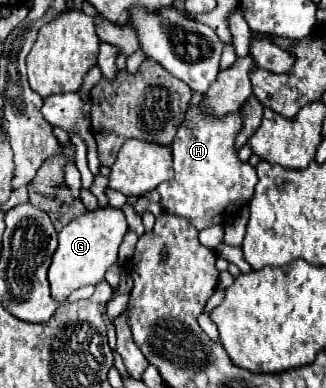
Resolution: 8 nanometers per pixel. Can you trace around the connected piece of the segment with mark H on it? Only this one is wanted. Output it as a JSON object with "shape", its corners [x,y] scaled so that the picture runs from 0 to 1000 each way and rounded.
{"shape":[[[601,253],[583,268],[528,366],[534,459],[497,469],[479,490],[497,505],[491,531],[503,546],[583,562],[607,593],[626,593],[650,577],[693,577],[736,531],[761,526],[791,454],[785,438],[742,418],[718,387],[718,356],[742,330],[736,284],[693,304],[638,304],[638,294],[613,289],[613,258],[620,253]]]}

